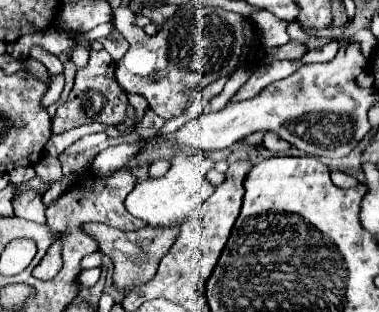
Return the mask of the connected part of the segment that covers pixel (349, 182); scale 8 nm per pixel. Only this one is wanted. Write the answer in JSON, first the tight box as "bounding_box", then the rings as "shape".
{"bounding_box":[331,172,359,188],"shape":[[[331,172],[331,180],[333,180],[333,184],[339,186],[339,188],[353,188],[353,186],[359,184],[357,178],[347,176],[347,174],[343,174],[343,172]]]}

